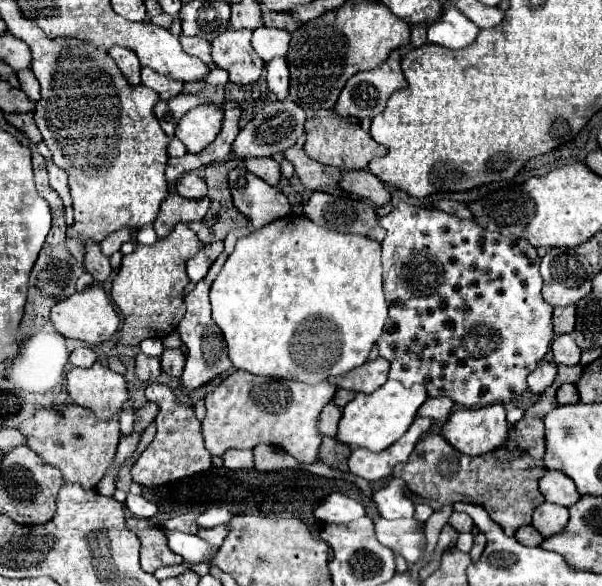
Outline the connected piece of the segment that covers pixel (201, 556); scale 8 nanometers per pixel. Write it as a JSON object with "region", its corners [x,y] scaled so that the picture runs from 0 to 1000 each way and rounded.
{"region":[[[276,906],[276,916],[279,916],[279,933],[289,944],[302,947],[319,964],[326,964],[326,961],[346,961],[346,947],[352,944],[352,933],[349,933],[349,927],[336,923],[329,913],[296,910],[296,906]]]}

